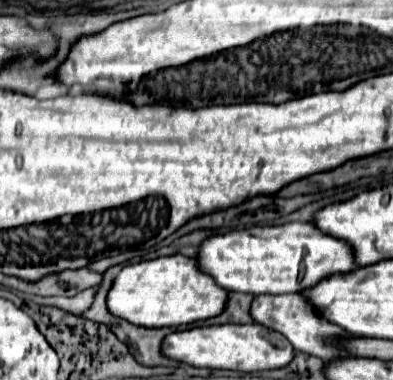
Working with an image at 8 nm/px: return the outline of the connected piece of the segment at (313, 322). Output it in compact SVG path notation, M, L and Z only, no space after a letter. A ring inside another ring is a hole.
M289 293L289 295L259 295L259 297L253 297L251 317L253 317L255 323L261 323L261 325L271 327L271 329L279 331L281 335L285 335L297 351L311 353L311 355L315 355L323 361L331 361L335 357L347 357L347 353L343 353L341 349L331 345L333 339L345 337L347 333L337 329L337 325L331 325L329 321L323 321L319 317L319 313L315 313L311 309L311 305L307 307L307 301L299 293L295 293L295 295Z

